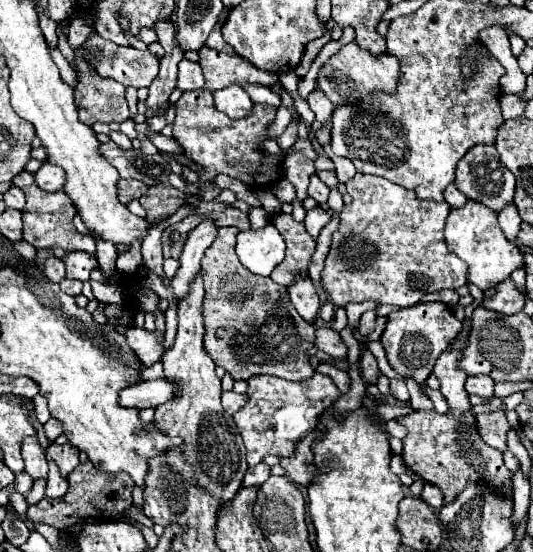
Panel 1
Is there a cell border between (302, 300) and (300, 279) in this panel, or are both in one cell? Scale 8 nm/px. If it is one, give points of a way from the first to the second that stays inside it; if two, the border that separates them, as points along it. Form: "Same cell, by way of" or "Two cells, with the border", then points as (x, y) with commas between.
Same cell, by way of (304, 299)

